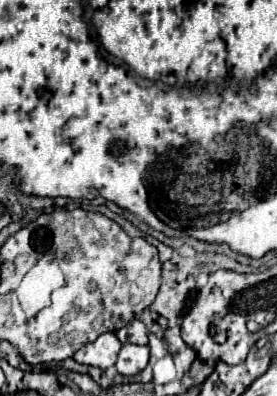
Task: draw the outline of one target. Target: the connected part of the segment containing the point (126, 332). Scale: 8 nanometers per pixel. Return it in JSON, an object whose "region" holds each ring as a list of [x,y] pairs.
{"region":[[[132,319],[128,325],[124,325],[116,337],[120,343],[136,343],[136,345],[148,345],[148,331],[146,325],[140,319]]]}

